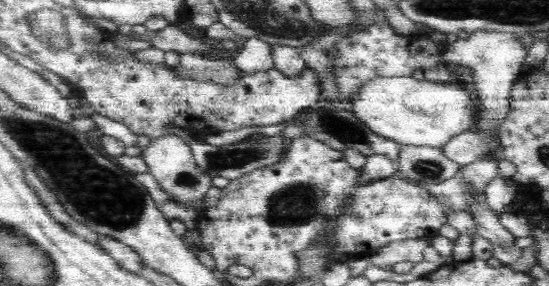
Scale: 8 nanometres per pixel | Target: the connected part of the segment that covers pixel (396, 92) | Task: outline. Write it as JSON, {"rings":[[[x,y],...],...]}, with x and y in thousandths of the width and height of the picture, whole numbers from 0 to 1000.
{"rings":[[[747,266],[668,276],[641,318],[625,374],[670,455],[721,500],[801,514],[820,476],[856,458],[867,353],[862,332],[827,294],[758,280]]]}

